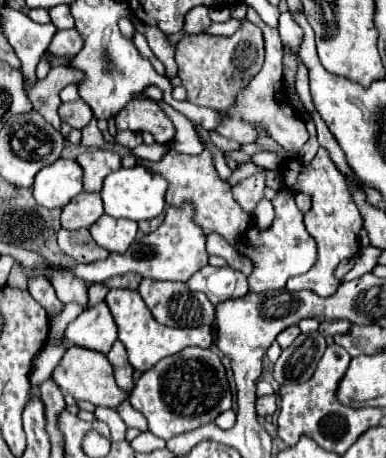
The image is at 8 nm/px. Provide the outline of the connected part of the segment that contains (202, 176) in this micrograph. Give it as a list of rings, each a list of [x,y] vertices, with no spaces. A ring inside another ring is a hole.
[[[170,149],[158,163],[142,161],[142,165],[168,181],[166,207],[182,207],[186,203],[192,205],[194,221],[204,229],[206,235],[222,235],[228,243],[232,243],[232,247],[240,255],[252,261],[254,269],[248,275],[248,285],[252,293],[284,289],[290,277],[306,273],[316,263],[316,241],[304,227],[302,211],[296,207],[294,199],[288,197],[284,191],[278,191],[278,195],[272,201],[276,211],[272,225],[264,231],[258,231],[256,225],[252,225],[252,217],[244,213],[240,205],[236,205],[232,197],[232,187],[228,187],[226,181],[218,177],[212,153],[208,149],[204,149],[200,155],[186,155]]]

